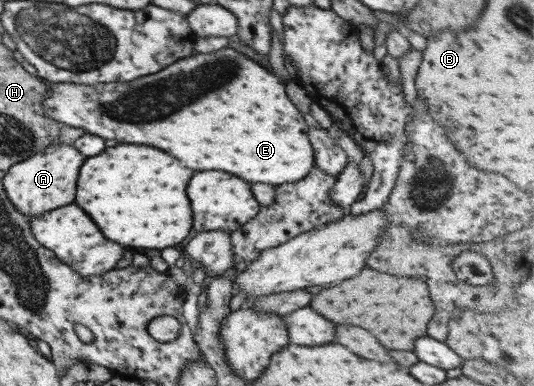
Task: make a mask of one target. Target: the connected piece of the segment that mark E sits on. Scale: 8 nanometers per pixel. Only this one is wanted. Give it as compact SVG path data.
M229 46L215 52L185 57L155 75L121 85L73 85L67 82L49 85L53 89L47 89L51 93L45 94L42 101L49 117L103 139L125 143L127 137L127 143L165 149L165 153L175 155L195 171L215 169L233 173L249 183L283 185L302 180L316 165L313 147L307 137L307 125L287 97L285 85L261 64L257 65L257 62Z

